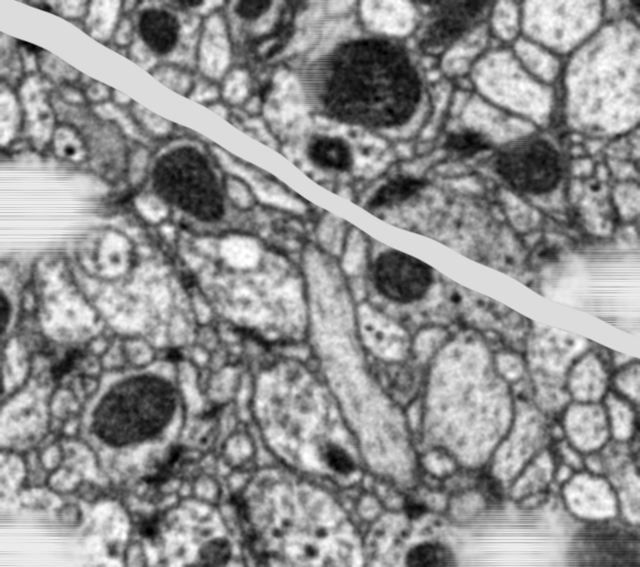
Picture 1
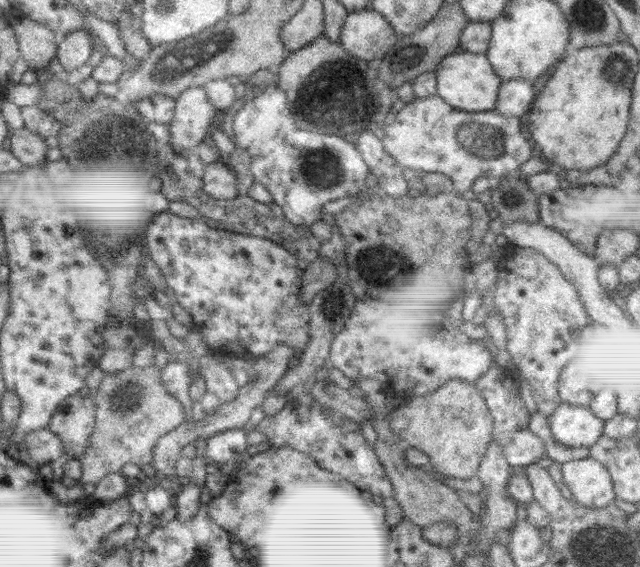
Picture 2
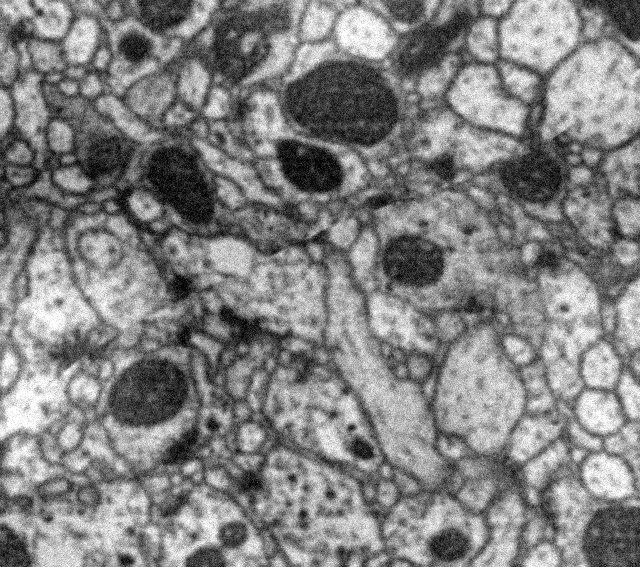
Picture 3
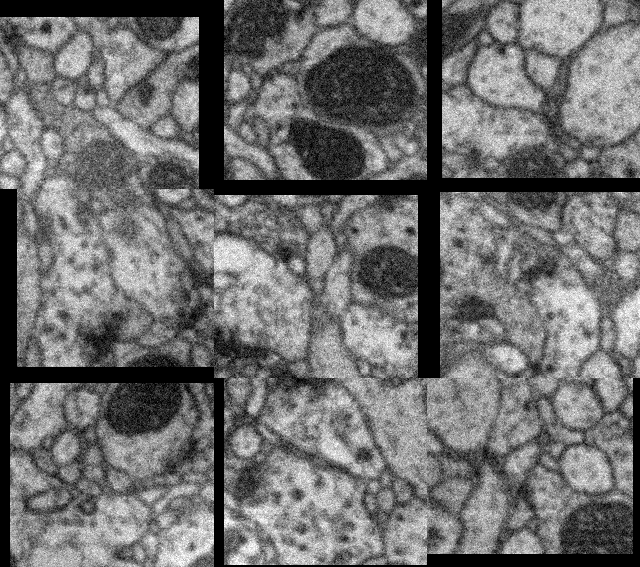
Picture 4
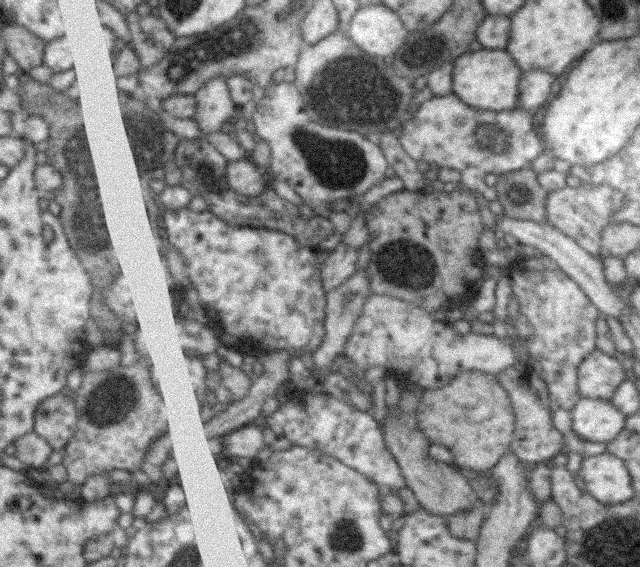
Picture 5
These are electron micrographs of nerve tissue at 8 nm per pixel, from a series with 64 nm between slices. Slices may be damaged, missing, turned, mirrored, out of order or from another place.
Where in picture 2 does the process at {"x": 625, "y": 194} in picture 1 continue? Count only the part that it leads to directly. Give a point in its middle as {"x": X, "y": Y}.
{"x": 614, "y": 245}

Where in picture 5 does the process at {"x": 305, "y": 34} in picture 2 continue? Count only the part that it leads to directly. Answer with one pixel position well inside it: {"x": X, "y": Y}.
{"x": 323, "y": 18}

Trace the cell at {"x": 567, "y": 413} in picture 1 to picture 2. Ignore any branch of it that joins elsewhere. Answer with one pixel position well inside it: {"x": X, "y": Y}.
{"x": 575, "y": 426}

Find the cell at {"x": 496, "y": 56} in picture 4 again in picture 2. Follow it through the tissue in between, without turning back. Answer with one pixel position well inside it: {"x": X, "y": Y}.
{"x": 467, "y": 81}

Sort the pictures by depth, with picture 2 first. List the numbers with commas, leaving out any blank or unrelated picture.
2, 5, 4, 3, 1

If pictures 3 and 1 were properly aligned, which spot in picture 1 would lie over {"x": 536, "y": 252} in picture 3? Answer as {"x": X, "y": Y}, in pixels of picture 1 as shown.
{"x": 533, "y": 243}

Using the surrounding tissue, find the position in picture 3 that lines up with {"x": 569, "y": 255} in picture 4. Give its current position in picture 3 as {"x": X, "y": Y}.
{"x": 568, "y": 246}

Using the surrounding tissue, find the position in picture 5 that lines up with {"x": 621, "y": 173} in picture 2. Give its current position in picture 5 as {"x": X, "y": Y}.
{"x": 624, "y": 172}

